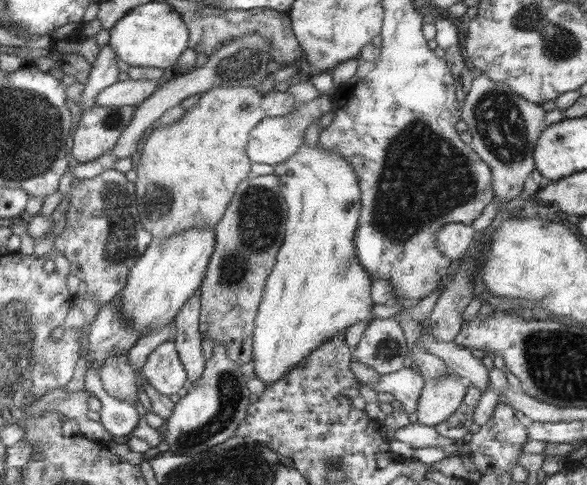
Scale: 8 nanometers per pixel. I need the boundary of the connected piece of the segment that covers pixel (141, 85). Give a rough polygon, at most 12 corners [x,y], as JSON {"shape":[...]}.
{"shape":[[149,80],[115,82],[97,96],[96,106],[139,107],[160,87]]}

